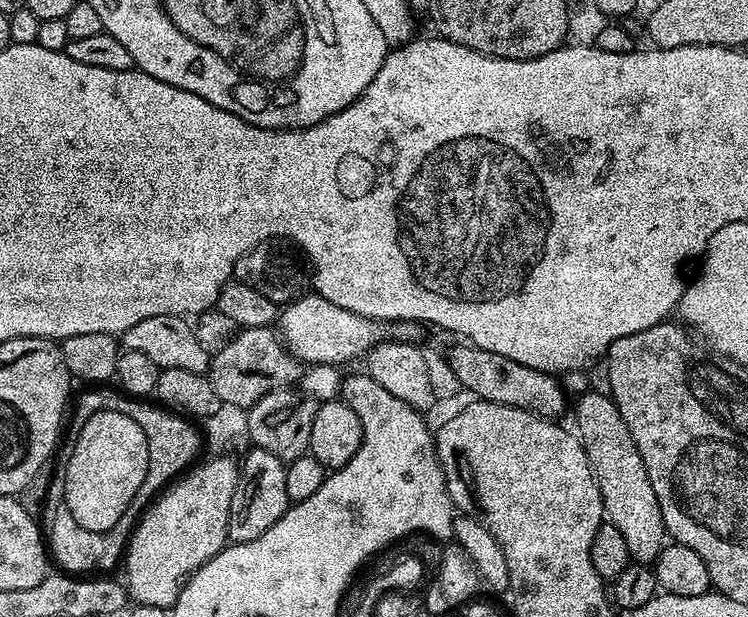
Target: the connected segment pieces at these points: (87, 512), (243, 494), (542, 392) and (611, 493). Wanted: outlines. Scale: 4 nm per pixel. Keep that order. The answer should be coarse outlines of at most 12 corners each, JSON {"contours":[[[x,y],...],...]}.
{"contours":[[[114,410],[82,426],[65,466],[74,522],[110,530],[134,502],[148,439]],[[255,446],[240,464],[228,538],[254,542],[290,507],[285,461]],[[456,342],[446,359],[477,400],[560,418],[564,385]],[[611,395],[575,401],[574,428],[607,523],[633,561],[666,543],[658,494]]]}

